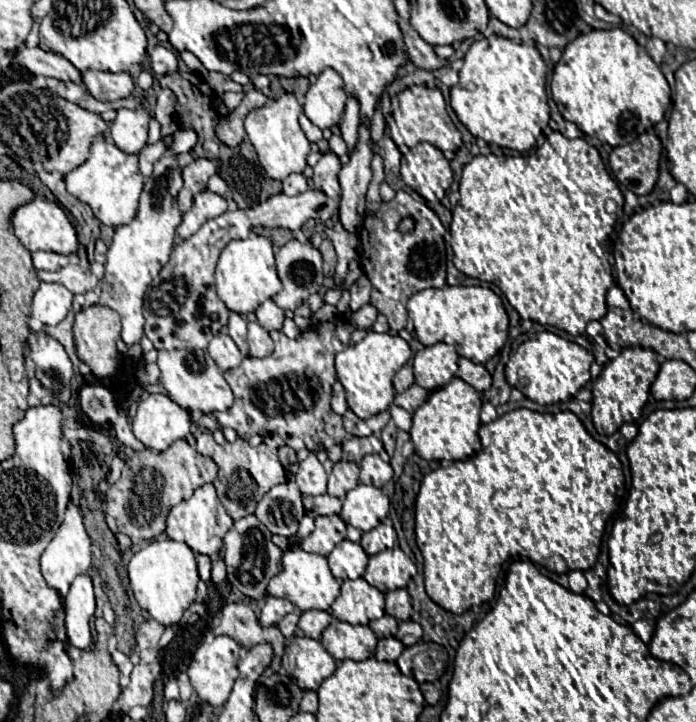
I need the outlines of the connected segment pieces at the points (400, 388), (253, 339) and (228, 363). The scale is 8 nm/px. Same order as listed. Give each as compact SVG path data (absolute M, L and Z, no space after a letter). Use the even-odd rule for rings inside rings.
M405 364L393 378L395 392L405 392L411 384L413 384L413 368L411 368L411 364Z
M249 322L249 350L255 358L265 358L273 352L273 340L257 322Z
M221 332L217 334L211 342L209 342L209 348L207 352L211 354L211 358L217 362L217 366L221 370L231 370L231 368L237 368L243 360L239 348L235 346L235 342L231 340L229 334Z

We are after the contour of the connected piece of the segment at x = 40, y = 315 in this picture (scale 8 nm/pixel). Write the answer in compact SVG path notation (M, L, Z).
M41 282L39 290L33 296L31 316L41 320L47 326L55 326L71 310L71 300L73 300L73 294L67 288L63 288L61 284Z

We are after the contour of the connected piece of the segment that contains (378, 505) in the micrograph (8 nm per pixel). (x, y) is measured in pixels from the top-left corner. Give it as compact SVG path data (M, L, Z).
M359 484L351 492L347 492L341 518L353 528L369 532L371 528L375 528L375 524L379 524L379 520L385 520L387 512L389 498L375 486Z

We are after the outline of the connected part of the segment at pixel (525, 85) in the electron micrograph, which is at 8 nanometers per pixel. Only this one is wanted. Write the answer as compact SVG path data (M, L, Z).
M483 38L481 42L475 42L467 50L465 66L459 72L459 84L451 88L451 108L475 138L481 138L487 144L497 144L501 148L527 152L535 146L537 138L541 136L543 128L548 126L550 120L548 93L545 88L548 70L535 46L525 46L515 42L513 44L507 42L507 44L511 48L505 48L501 40L501 50L499 50L497 44Z

